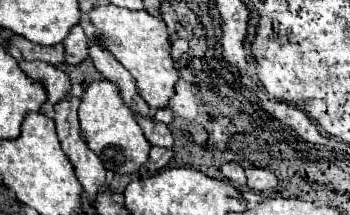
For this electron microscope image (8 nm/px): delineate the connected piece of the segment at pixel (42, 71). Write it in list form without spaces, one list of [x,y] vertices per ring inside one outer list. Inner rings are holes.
[[[20,61],[20,69],[30,77],[40,81],[46,87],[46,101],[42,105],[42,113],[52,113],[58,101],[66,99],[70,93],[70,79],[62,69],[56,69],[50,63],[42,61]]]

